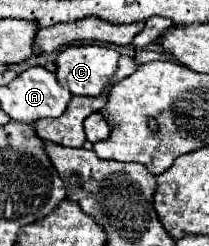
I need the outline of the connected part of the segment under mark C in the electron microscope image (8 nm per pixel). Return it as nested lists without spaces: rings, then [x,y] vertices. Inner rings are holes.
[[[72,45],[58,53],[56,57],[56,77],[62,87],[66,87],[72,95],[82,97],[100,97],[118,69],[120,53],[112,47],[104,45]]]

